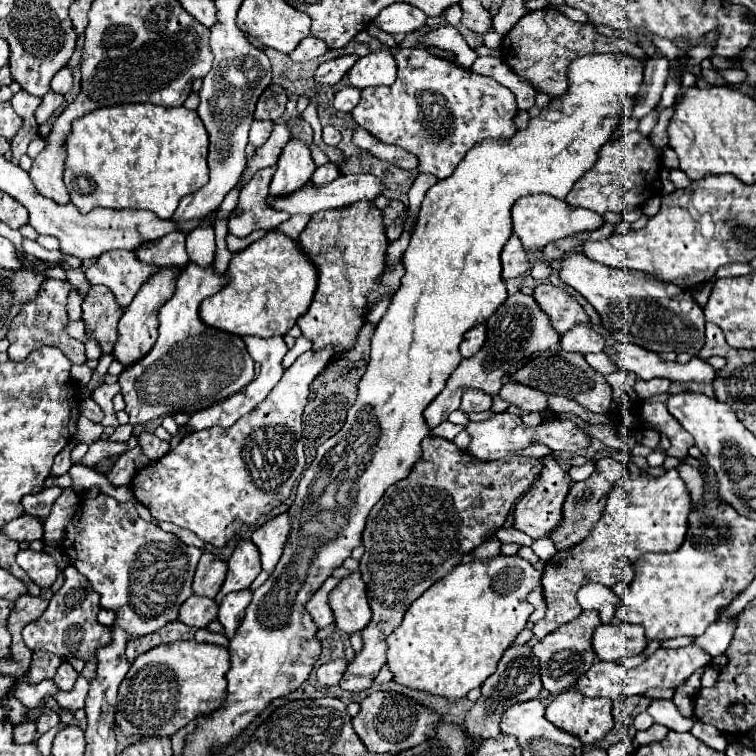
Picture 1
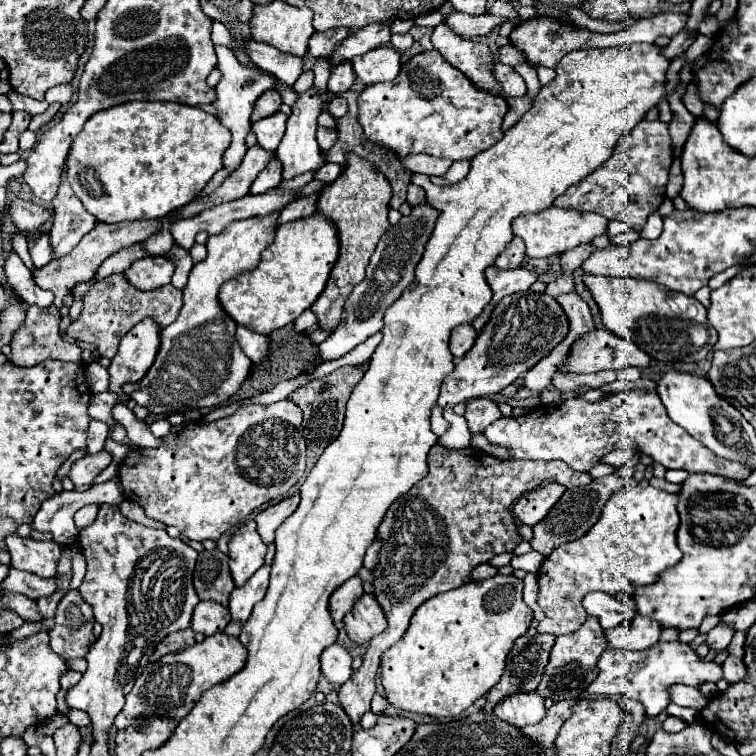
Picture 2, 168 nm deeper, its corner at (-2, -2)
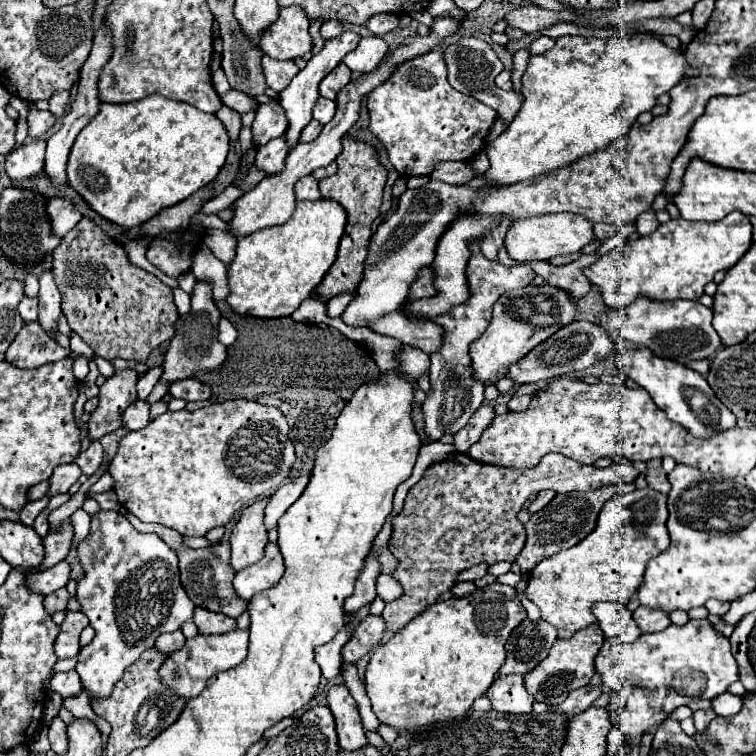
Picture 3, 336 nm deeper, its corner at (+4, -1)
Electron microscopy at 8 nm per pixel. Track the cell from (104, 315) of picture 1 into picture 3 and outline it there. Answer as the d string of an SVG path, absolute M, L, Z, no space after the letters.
M79 221L63 239L61 245L53 251L53 273L57 287L63 295L63 313L67 315L69 327L81 335L81 339L103 359L111 361L115 357L133 359L145 363L149 353L161 343L173 337L173 323L179 319L177 307L173 303L171 287L167 287L159 277L147 273L127 261L123 245L109 239L93 221Z

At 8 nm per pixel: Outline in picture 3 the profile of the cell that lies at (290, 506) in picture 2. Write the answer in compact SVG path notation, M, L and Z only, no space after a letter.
M307 475L297 477L297 479L289 481L289 483L281 485L281 487L269 497L269 503L267 503L267 507L265 507L265 519L263 519L267 531L271 531L273 525L277 525L279 517L301 497L307 481L309 481Z

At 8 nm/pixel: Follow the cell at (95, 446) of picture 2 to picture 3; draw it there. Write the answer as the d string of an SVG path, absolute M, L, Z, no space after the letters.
M91 441L89 447L75 459L75 463L81 467L85 475L93 475L99 469L101 461L103 461L103 445L99 441Z

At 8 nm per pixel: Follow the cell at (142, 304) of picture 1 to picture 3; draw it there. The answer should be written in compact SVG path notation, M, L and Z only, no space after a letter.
M115 369L111 377L105 379L99 391L99 407L91 413L89 419L89 437L91 441L101 439L105 433L121 427L121 411L125 411L137 399L137 369Z

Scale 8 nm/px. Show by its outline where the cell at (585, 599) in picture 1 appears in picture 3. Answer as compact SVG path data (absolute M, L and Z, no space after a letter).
M605 601L595 603L591 611L597 617L601 631L607 637L617 637L617 639L629 643L641 635L631 617L631 611L625 607L625 613L623 613L623 607L619 603L605 603Z

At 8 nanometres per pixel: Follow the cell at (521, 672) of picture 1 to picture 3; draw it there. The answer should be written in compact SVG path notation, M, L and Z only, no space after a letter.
M525 619L521 625L513 629L513 633L507 639L505 645L507 659L499 669L497 677L511 673L527 675L529 671L533 671L535 665L539 665L547 657L555 639L557 639L557 629L553 625L545 623L543 619L535 623Z

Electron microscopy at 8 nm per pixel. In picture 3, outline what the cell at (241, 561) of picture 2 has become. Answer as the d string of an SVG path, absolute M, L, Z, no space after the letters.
M267 499L255 501L245 507L231 531L231 567L235 573L247 569L247 565L255 565L263 557L263 547L267 543L267 531L263 527L265 501Z

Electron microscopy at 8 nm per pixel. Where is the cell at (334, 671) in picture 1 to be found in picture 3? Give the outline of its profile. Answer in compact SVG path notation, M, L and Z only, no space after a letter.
M341 629L327 645L321 645L315 649L315 661L319 663L325 679L333 679L341 673L341 665L343 665L341 647L349 641L349 637L351 637L351 631Z

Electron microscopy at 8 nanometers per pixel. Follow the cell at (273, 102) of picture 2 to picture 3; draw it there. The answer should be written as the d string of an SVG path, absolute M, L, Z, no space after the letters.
M233 89L229 93L225 93L225 95L221 95L221 101L227 107L231 107L233 111L241 113L241 115L245 115L249 111L255 111L259 107L259 103L255 101L253 95L247 95L247 93L241 93L241 91L233 91Z

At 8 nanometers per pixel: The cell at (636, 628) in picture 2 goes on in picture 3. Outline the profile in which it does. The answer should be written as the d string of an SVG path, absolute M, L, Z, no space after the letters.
M637 607L633 611L633 619L635 619L637 627L641 629L641 633L657 633L671 625L669 615L665 611L649 609L649 607Z

